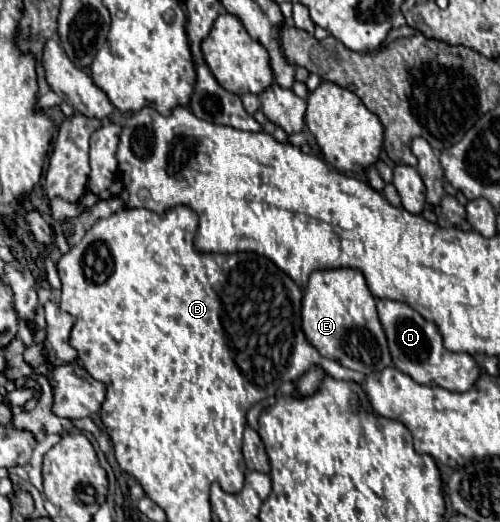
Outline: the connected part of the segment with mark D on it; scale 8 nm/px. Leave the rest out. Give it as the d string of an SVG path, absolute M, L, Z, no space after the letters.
M376 298L376 306L384 332L388 336L388 346L390 346L394 366L398 370L404 370L404 374L412 376L412 380L424 386L440 386L450 392L466 392L476 384L480 376L480 366L476 364L476 360L470 354L456 354L446 350L442 342L442 334L434 322L422 318L406 302Z

